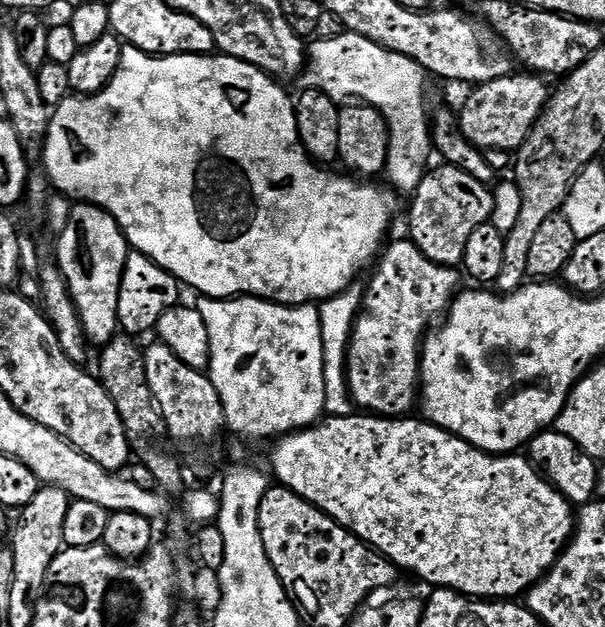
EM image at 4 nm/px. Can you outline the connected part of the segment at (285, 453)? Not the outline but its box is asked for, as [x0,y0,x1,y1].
[272,413,574,601]

